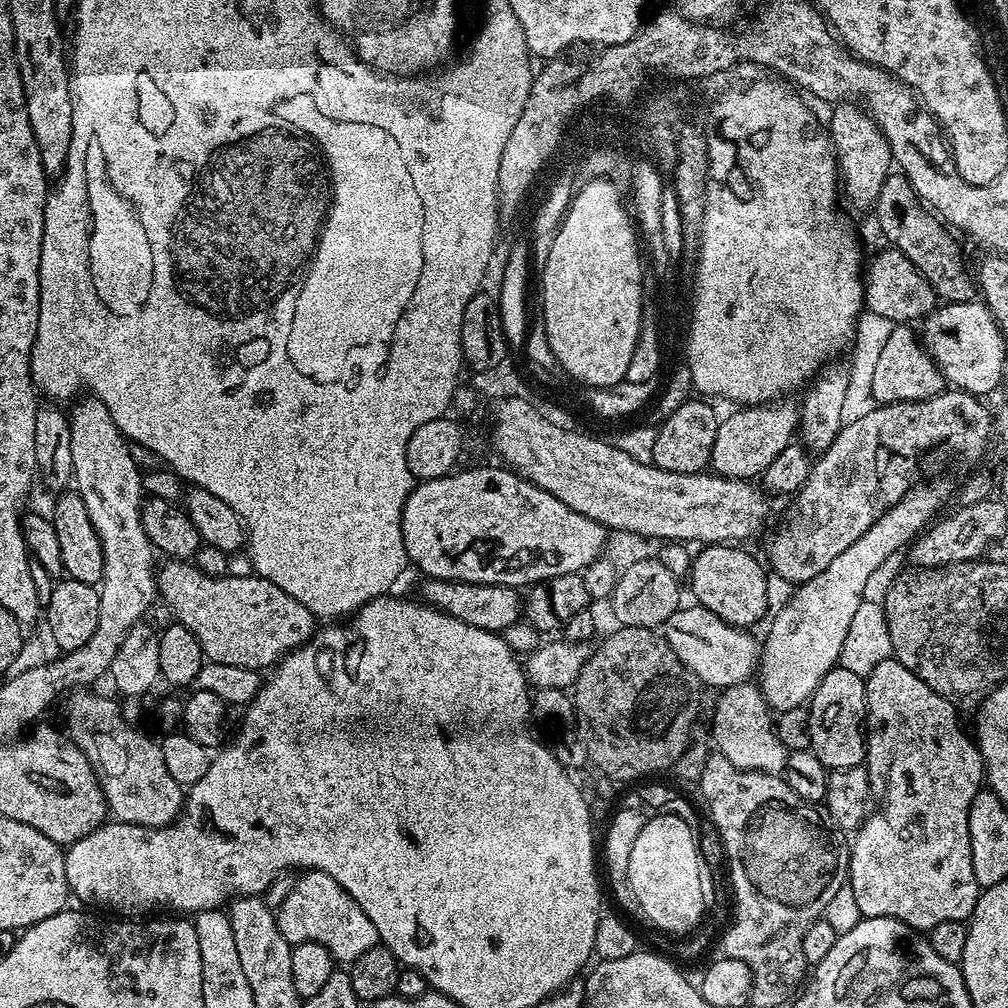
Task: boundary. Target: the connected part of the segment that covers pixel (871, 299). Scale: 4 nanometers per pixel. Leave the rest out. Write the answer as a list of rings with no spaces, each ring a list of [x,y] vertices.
[[[884,246],[884,249],[866,264],[866,281],[864,297],[867,311],[881,316],[884,320],[892,320],[893,325],[911,325],[912,320],[923,321],[938,307],[936,291],[926,282],[926,278],[897,248]]]

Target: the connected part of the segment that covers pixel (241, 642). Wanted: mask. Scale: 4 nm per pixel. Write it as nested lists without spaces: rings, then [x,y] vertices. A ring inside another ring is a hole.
[[[168,558],[163,562],[155,573],[159,599],[164,599],[165,606],[176,615],[175,623],[186,626],[198,638],[205,661],[222,662],[222,666],[271,669],[280,663],[281,656],[307,644],[317,631],[317,617],[266,578],[255,574],[207,576],[187,560]]]

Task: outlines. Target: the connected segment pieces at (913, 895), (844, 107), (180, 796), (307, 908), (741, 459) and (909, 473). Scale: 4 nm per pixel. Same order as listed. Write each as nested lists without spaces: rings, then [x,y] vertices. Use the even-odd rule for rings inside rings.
[[[866,732],[868,741],[868,755],[866,767],[870,786],[872,787],[872,799],[880,809],[873,811],[868,819],[856,829],[850,840],[848,853],[848,882],[847,887],[854,890],[854,899],[858,901],[858,910],[861,917],[870,918],[894,918],[903,924],[909,924],[917,930],[927,930],[938,926],[938,922],[954,922],[955,920],[967,921],[971,916],[974,906],[978,902],[982,891],[980,883],[974,878],[974,862],[970,862],[970,802],[974,802],[974,794],[982,791],[982,785],[986,780],[984,760],[980,757],[980,749],[976,747],[976,741],[971,735],[966,738],[958,738],[954,746],[946,748],[946,756],[900,756],[886,748],[886,736],[874,732]]]
[[[840,102],[833,108],[836,109],[830,112],[830,139],[832,150],[836,153],[836,171],[842,185],[843,199],[845,196],[856,208],[871,209],[878,198],[878,190],[882,190],[882,182],[886,182],[889,172],[893,171],[892,151],[880,125],[859,103]]]
[[[76,690],[67,697],[68,728],[66,735],[86,754],[90,766],[95,770],[104,791],[104,800],[108,804],[109,813],[119,823],[137,824],[143,828],[165,828],[180,814],[184,806],[185,789],[166,770],[166,761],[162,759],[159,743],[151,740],[144,732],[139,732],[132,724],[124,721],[120,708],[108,696],[99,696],[96,690]]]
[[[305,871],[301,876],[304,877],[285,894],[280,908],[275,909],[278,930],[282,930],[282,938],[286,938],[291,945],[302,942],[318,942],[330,950],[333,961],[340,963],[341,960],[344,963],[341,965],[344,966],[351,965],[353,960],[362,958],[362,954],[366,954],[366,950],[380,944],[380,935],[378,930],[374,930],[374,922],[370,922],[370,918],[366,918],[362,906],[358,906],[358,902],[354,902],[354,898],[350,898],[350,894],[346,894],[346,890],[342,890],[342,886],[338,886],[338,882],[334,882],[334,878],[330,878],[330,874]]]
[[[769,402],[767,404],[756,404],[753,406],[740,406],[728,417],[723,417],[718,426],[718,434],[714,434],[714,450],[712,451],[711,471],[717,476],[734,478],[735,480],[755,481],[763,477],[765,470],[786,450],[786,446],[793,443],[800,426],[800,414],[797,405],[788,404],[792,402]]]
[[[945,390],[929,400],[914,402],[898,402],[897,404],[882,404],[872,406],[869,412],[861,414],[857,420],[849,419],[841,428],[838,438],[827,441],[824,453],[813,463],[806,482],[800,491],[791,497],[792,505],[784,516],[784,521],[767,533],[768,541],[764,544],[764,552],[768,555],[767,563],[772,563],[771,571],[789,580],[792,586],[807,583],[842,550],[854,546],[886,510],[895,506],[911,488],[921,483],[922,478],[936,478],[955,456],[965,456],[972,460],[984,452],[988,439],[993,439],[993,413],[988,413],[985,401],[969,392]]]

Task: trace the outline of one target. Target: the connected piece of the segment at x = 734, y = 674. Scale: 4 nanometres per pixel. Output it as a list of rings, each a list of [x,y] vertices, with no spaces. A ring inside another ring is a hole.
[[[681,606],[668,620],[666,639],[678,658],[699,678],[701,685],[708,684],[723,690],[753,679],[760,663],[761,645],[751,631],[730,626],[718,614],[699,606]]]

